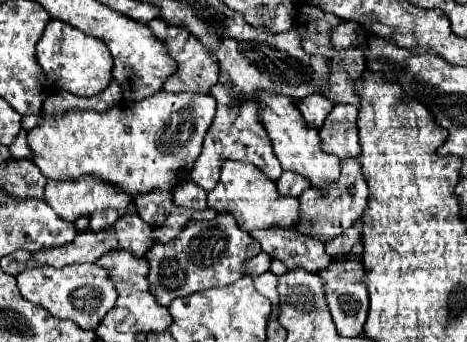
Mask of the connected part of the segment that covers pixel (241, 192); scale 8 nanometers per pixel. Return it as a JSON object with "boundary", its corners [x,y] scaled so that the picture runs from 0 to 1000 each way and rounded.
{"boundary":[[[478,468],[473,520],[465,544],[443,561],[443,608],[469,626],[499,626],[525,678],[537,678],[546,667],[627,667],[640,637],[636,579],[597,573],[585,526],[576,526],[550,485],[512,468]]]}

